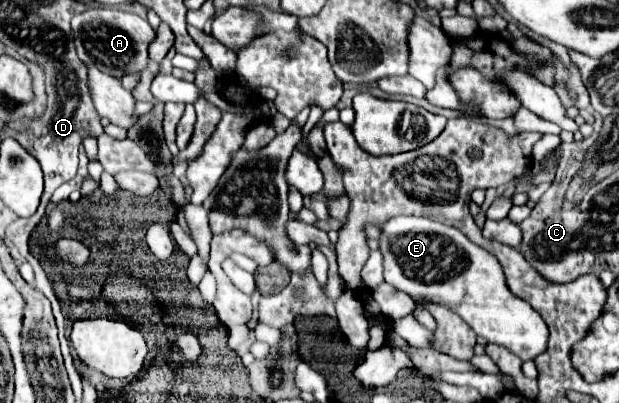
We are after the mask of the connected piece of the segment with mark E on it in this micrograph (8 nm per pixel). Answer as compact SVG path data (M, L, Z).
M393 217L381 229L379 243L385 281L407 293L415 301L415 309L425 309L423 303L447 307L467 321L477 335L485 337L489 343L507 347L521 361L535 359L547 351L549 329L543 317L507 289L497 259L471 243L455 227L427 217Z

